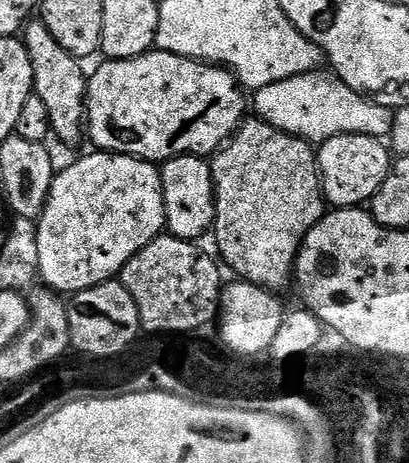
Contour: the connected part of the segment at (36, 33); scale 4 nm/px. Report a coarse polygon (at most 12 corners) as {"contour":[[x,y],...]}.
{"contour":[[32,19],[22,40],[35,100],[64,145],[86,137],[88,77]]}

